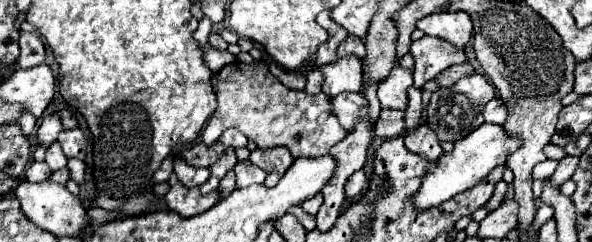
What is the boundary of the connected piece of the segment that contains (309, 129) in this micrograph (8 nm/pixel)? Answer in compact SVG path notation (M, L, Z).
M265 60L227 64L217 72L217 80L217 110L211 114L201 134L205 146L213 146L225 130L237 128L253 140L257 148L285 146L293 158L313 158L327 154L339 140L343 140L343 136L347 136L347 130L331 112L331 100L323 92L309 96L307 92L285 88L269 72Z

